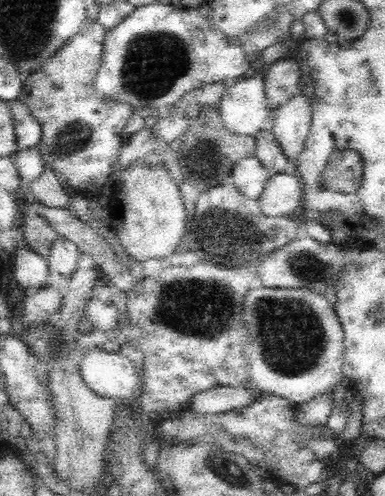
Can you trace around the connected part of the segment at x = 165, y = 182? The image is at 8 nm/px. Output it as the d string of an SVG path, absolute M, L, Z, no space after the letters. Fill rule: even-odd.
M136 160L118 175L122 184L120 209L112 224L121 250L132 259L142 262L151 258L167 258L178 250L185 235L186 207L180 186L173 180L168 165L155 166L150 161Z

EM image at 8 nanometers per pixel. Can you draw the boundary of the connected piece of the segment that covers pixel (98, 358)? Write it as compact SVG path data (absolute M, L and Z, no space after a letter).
M90 349L82 354L80 372L90 390L98 396L116 400L126 400L132 406L132 400L138 400L140 372L132 360L118 352L106 352L102 349Z

